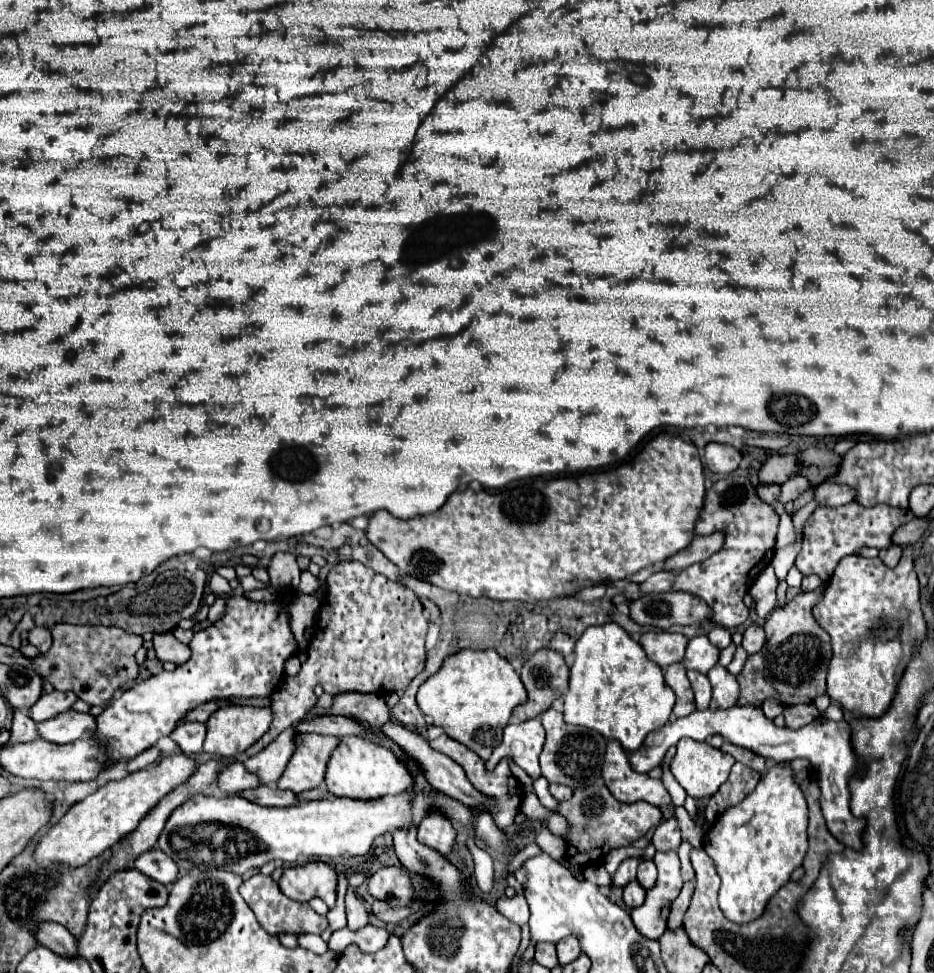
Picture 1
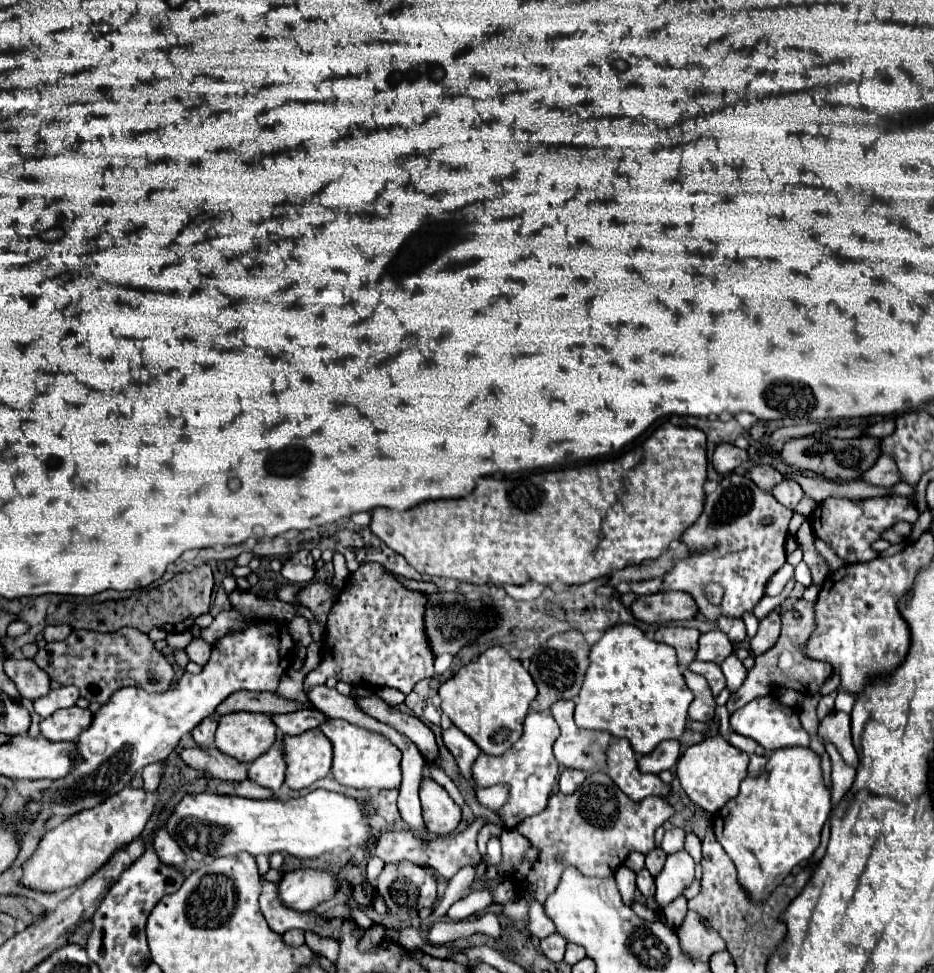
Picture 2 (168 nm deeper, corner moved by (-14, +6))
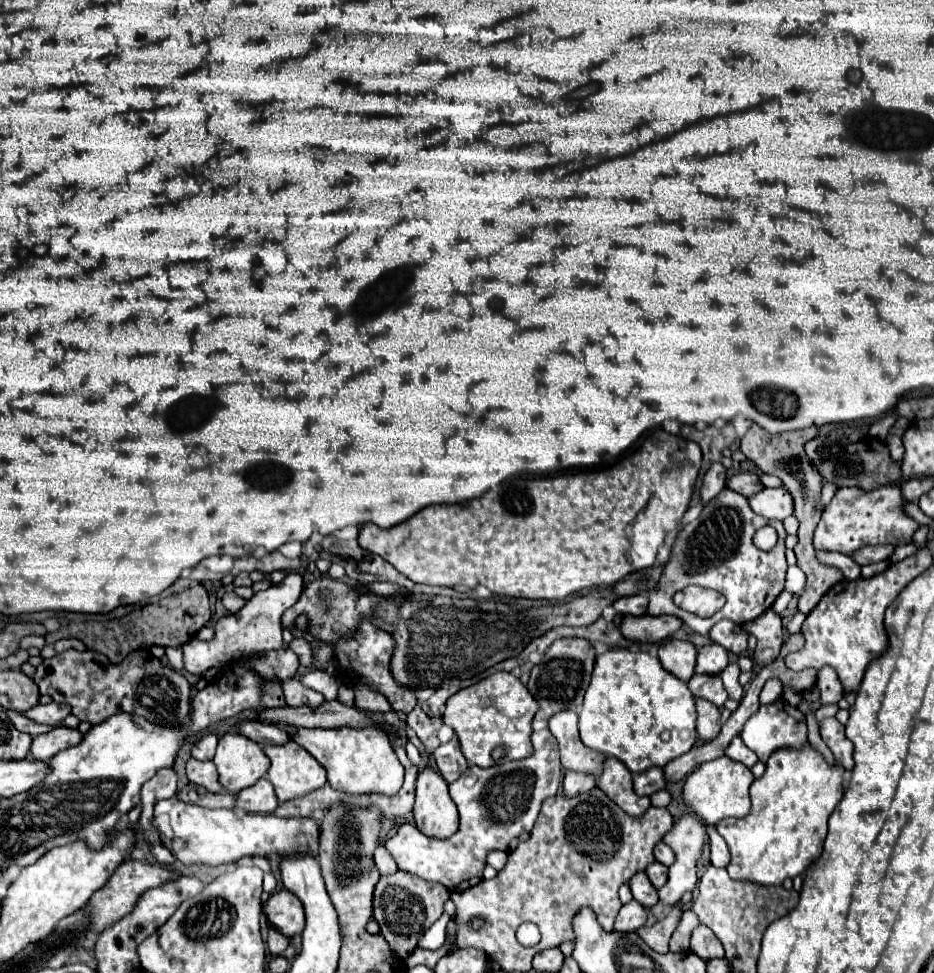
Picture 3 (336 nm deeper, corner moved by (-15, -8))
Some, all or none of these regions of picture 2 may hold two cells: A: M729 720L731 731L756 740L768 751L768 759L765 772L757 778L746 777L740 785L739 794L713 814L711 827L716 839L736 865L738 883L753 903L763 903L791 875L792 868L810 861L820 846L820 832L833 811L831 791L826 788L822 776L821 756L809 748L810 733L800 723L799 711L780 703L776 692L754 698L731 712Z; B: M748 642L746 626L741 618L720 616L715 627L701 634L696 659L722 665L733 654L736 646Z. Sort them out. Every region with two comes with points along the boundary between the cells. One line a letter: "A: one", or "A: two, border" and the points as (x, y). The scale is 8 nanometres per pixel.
A: two, border (808, 747), (781, 747), (773, 749), (768, 753)
B: two, border (714, 627), (718, 628), (735, 646)

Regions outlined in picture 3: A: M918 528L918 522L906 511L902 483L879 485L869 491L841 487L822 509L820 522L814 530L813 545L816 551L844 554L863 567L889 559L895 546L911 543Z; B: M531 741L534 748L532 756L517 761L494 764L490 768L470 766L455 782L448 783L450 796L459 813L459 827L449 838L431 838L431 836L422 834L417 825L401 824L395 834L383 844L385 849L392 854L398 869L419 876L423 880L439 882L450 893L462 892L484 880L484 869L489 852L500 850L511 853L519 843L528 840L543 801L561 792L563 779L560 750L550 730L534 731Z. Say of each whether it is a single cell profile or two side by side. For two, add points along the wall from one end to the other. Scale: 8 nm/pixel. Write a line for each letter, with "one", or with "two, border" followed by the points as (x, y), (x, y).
A: two, border (894, 546), (889, 544), (862, 545), (850, 556)
B: one

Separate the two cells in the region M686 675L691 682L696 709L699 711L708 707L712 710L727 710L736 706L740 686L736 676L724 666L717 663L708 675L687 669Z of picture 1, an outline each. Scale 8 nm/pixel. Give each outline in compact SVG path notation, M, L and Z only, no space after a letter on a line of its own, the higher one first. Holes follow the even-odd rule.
M717 663L714 668L709 670L707 678L712 687L712 699L709 705L712 710L727 710L736 706L740 692L736 676Z
M687 669L686 675L691 682L691 688L695 696L696 709L699 711L708 708L712 699L712 687L707 675L698 671Z

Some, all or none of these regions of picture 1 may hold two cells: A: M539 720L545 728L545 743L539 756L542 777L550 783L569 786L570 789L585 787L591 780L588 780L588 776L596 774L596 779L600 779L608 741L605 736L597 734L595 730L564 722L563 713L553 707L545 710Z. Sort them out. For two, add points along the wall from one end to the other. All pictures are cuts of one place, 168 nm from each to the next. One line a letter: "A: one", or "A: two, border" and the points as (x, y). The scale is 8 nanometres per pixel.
A: one

